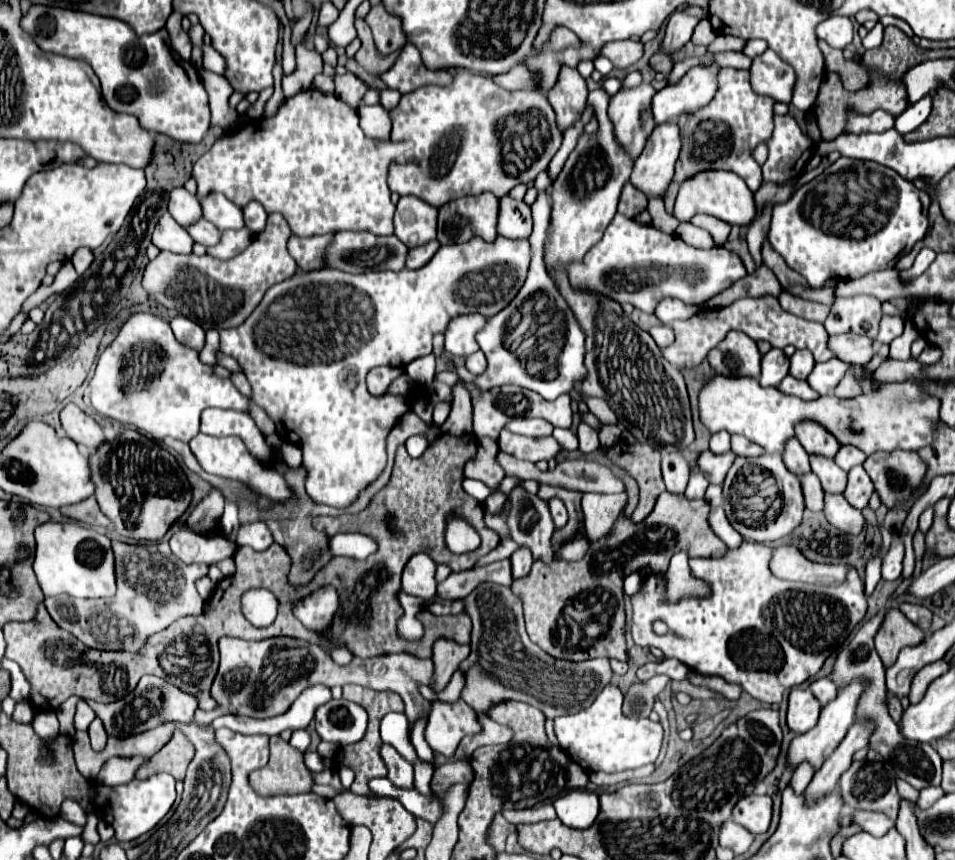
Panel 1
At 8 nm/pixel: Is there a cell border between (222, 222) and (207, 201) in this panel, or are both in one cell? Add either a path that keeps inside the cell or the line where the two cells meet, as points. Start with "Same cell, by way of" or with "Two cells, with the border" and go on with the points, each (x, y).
Same cell, by way of (212, 214)

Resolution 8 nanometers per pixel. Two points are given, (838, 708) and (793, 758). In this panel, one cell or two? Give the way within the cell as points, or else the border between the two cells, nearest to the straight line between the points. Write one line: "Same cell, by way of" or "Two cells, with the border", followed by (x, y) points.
Same cell, by way of (804, 743)

